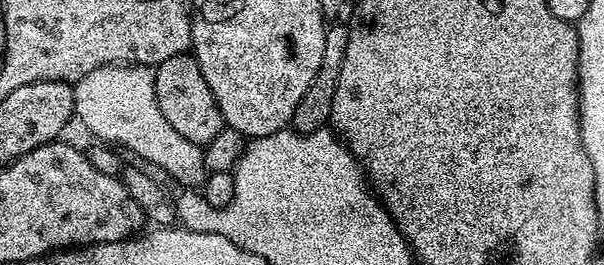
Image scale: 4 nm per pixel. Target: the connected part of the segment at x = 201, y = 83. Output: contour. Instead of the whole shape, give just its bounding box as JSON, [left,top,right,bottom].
[155,54,226,145]

